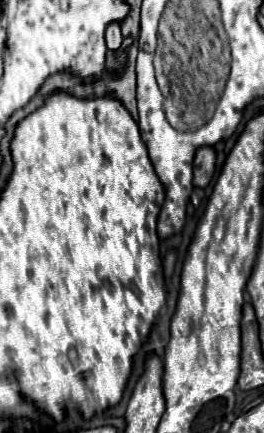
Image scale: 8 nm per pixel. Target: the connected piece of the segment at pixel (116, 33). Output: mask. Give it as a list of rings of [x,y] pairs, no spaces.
[[[108,25],[106,29],[106,45],[110,51],[118,51],[122,45],[122,35],[120,35],[120,25]]]

